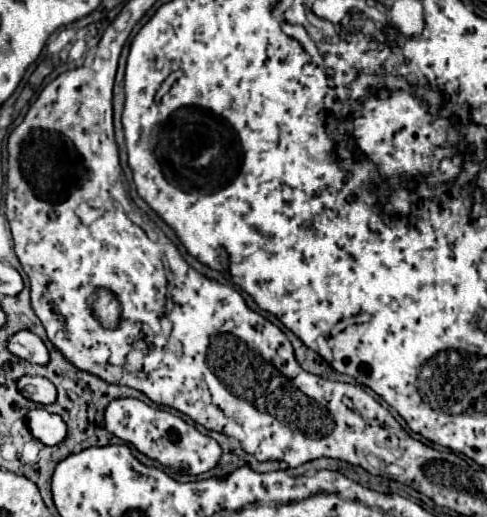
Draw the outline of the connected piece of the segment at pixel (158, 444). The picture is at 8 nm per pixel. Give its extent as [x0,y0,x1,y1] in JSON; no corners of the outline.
[106,399,222,475]

